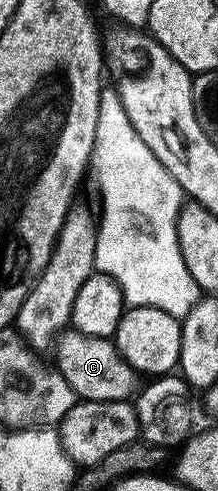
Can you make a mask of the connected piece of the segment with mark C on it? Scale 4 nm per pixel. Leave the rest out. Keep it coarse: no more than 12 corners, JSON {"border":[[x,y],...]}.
{"border":[[66,331],[58,370],[77,398],[127,401],[136,371],[109,338]]}

